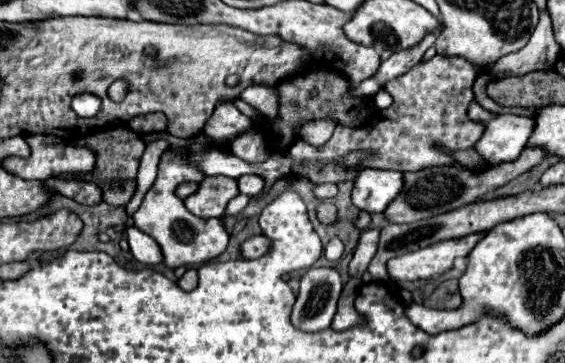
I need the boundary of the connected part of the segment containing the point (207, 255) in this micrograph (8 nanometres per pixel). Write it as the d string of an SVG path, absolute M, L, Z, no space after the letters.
M162 157L154 185L146 193L140 209L132 215L134 225L146 235L150 235L160 245L164 263L172 269L180 265L202 265L210 259L216 259L228 245L228 233L224 231L220 219L202 219L202 217L192 215L184 207L182 199L174 195L176 185L184 181L202 181L202 179L204 177L200 177L200 173L192 169L192 165L184 165L184 161L180 159L172 161L170 157Z

